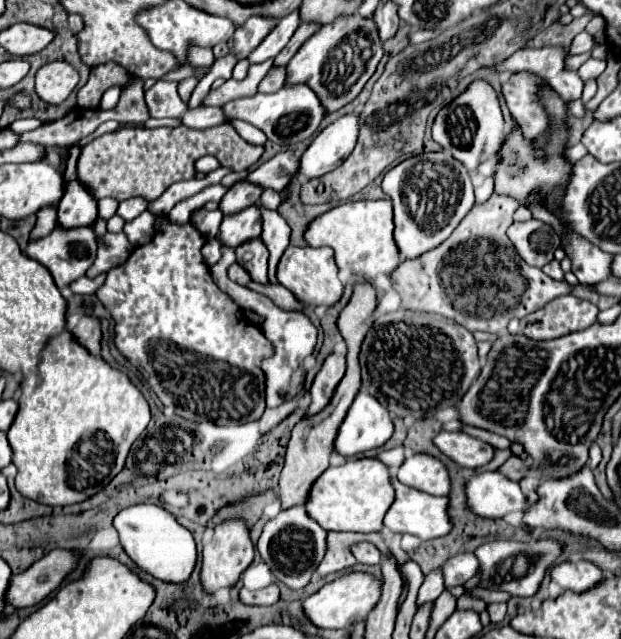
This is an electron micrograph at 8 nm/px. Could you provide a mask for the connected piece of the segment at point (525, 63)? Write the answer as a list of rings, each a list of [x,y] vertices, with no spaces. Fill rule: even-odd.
[[[550,46],[543,49],[524,47],[498,65],[502,75],[512,75],[518,71],[530,71],[542,77],[564,101],[580,99],[584,81],[576,71],[566,71],[562,56],[569,54],[569,49],[562,46]]]

